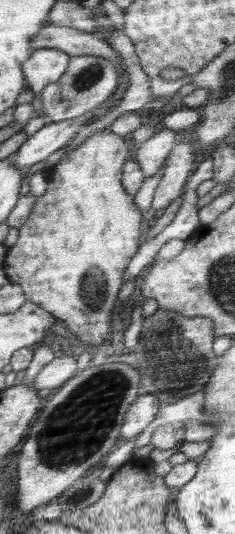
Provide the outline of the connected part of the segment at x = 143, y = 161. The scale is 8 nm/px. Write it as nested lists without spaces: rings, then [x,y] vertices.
[[[162,128],[155,135],[140,143],[140,147],[132,155],[141,167],[144,178],[157,174],[157,170],[175,145],[176,133]]]

